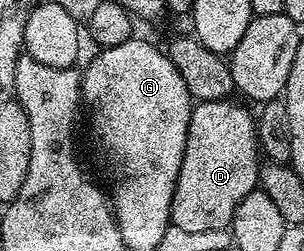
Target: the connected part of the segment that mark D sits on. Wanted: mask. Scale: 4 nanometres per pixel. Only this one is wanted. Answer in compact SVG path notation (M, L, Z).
M232 99L219 101L203 100L193 109L191 122L187 130L187 146L183 154L183 166L179 170L179 178L177 179L175 194L173 195L173 215L171 217L171 224L175 227L182 230L189 230L192 233L202 233L205 230L228 229L233 223L233 215L239 206L239 202L243 202L243 198L247 198L247 194L251 194L258 187L259 161L257 162L257 156L259 157L259 145L257 143L257 122L254 113L252 111L249 113L248 110L244 108L244 106L246 107L244 103L241 103L242 105L233 103L234 101Z

